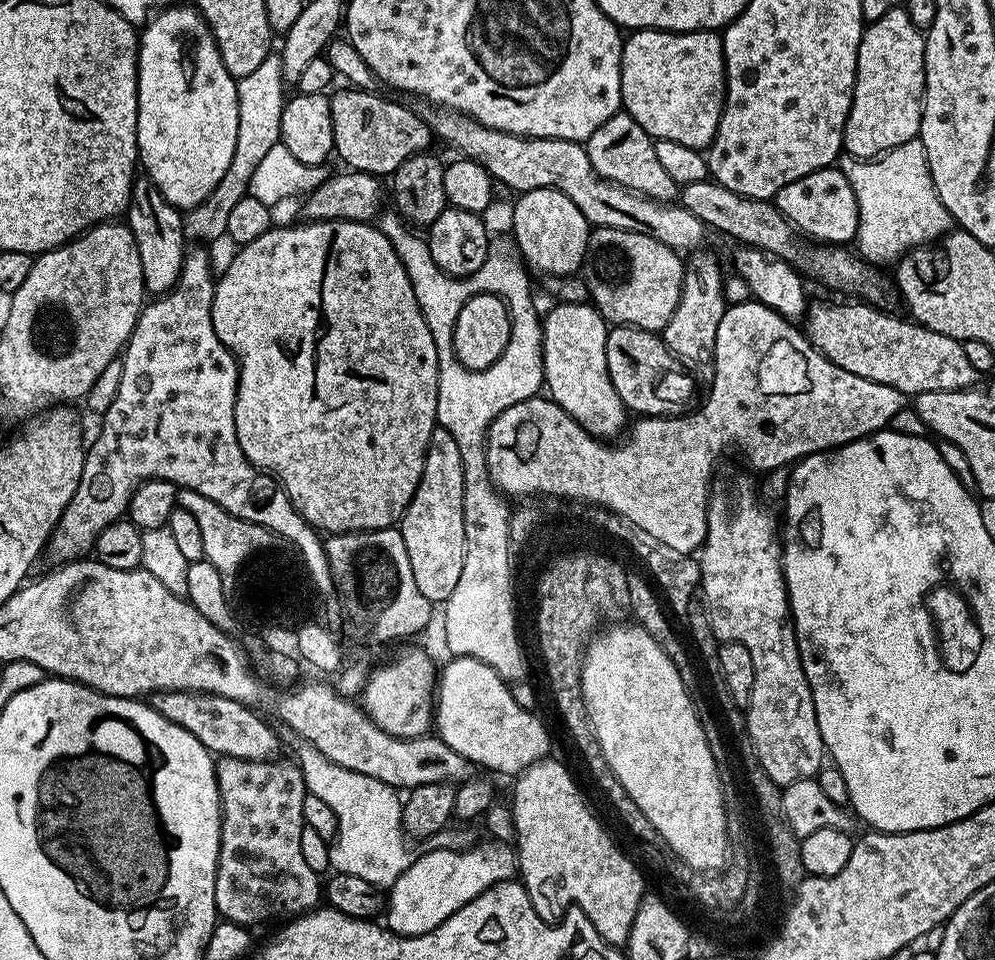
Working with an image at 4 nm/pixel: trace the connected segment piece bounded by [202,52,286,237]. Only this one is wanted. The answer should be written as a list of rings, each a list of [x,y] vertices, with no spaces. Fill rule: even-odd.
[[[276,52],[269,53],[253,73],[239,77],[236,86],[236,93],[238,94],[238,143],[234,146],[234,158],[226,169],[226,174],[222,174],[222,182],[218,182],[216,189],[211,192],[202,205],[203,211],[208,211],[208,232],[212,236],[223,237],[225,235],[226,222],[230,219],[230,213],[234,211],[236,203],[248,195],[250,178],[254,178],[255,169],[262,162],[263,156],[267,155],[267,151],[280,141],[281,114],[286,103],[286,95],[284,96],[286,85],[283,79],[281,58]]]

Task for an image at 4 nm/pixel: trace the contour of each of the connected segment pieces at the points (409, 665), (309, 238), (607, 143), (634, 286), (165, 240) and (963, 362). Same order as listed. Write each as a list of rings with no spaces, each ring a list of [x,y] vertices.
[[[420,648],[400,652],[389,664],[371,669],[362,693],[362,707],[368,717],[386,734],[399,740],[429,735],[434,728],[434,693],[438,683],[438,664]]]
[[[314,221],[296,222],[291,227],[271,227],[262,238],[254,238],[254,242],[243,245],[240,252],[228,264],[228,269],[224,273],[219,273],[216,280],[216,293],[212,303],[212,325],[214,334],[236,358],[238,365],[238,379],[236,382],[236,433],[238,442],[246,454],[246,458],[255,464],[257,468],[274,474],[284,493],[290,498],[290,502],[306,518],[313,528],[324,534],[335,534],[337,532],[369,532],[375,528],[391,528],[404,515],[408,508],[408,503],[414,498],[414,490],[420,481],[422,466],[424,465],[424,455],[430,442],[432,429],[437,427],[436,423],[436,399],[438,398],[438,350],[434,346],[434,338],[430,334],[430,326],[426,326],[426,318],[418,306],[418,298],[414,298],[414,286],[410,286],[410,278],[406,274],[404,264],[398,258],[394,246],[390,242],[387,231],[375,228],[376,224],[362,221]]]
[[[623,110],[616,112],[586,142],[588,157],[592,163],[592,169],[608,180],[611,184],[621,184],[631,192],[638,192],[642,196],[648,196],[651,200],[672,202],[677,199],[678,185],[670,174],[658,163],[658,154],[654,154],[656,141],[634,122],[634,118]]]
[[[624,228],[591,229],[588,238],[588,252],[584,255],[582,277],[588,287],[591,303],[600,311],[600,315],[612,326],[641,328],[647,332],[663,333],[664,327],[680,305],[680,297],[684,290],[686,269],[681,253],[676,249],[658,242],[647,232],[626,231]]]
[[[146,176],[137,177],[133,181],[131,198],[126,209],[126,223],[134,234],[136,249],[141,259],[144,289],[151,295],[164,295],[180,280],[186,251],[181,216],[181,211],[166,202],[161,192]]]
[[[852,302],[856,304],[812,304],[809,303],[806,308],[806,321],[808,320],[808,328],[806,327],[806,335],[808,338],[808,341],[811,342],[813,346],[816,347],[820,353],[825,356],[826,359],[828,359],[830,362],[834,362],[834,366],[842,366],[842,370],[850,370],[850,374],[858,374],[858,378],[866,378],[870,382],[878,382],[882,386],[894,386],[894,390],[898,390],[899,392],[903,392],[905,397],[908,398],[915,398],[918,396],[921,396],[924,392],[962,392],[968,389],[971,389],[973,387],[972,384],[975,382],[976,379],[978,379],[978,373],[976,372],[974,366],[970,366],[970,362],[966,358],[966,350],[964,349],[963,343],[961,341],[955,340],[954,338],[950,338],[946,334],[942,334],[941,332],[935,332],[934,330],[930,330],[929,328],[923,328],[921,324],[913,322],[911,319],[903,318],[904,320],[899,320],[896,316],[891,316],[890,313],[884,312],[888,310],[881,310],[879,307],[873,306],[867,302]]]

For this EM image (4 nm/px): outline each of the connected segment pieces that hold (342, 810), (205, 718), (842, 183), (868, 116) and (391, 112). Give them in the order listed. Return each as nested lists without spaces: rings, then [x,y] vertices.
[[[285,731],[282,740],[296,751],[294,760],[300,766],[307,795],[322,798],[322,802],[334,810],[334,818],[338,818],[336,838],[330,844],[331,867],[336,868],[339,874],[362,878],[378,889],[391,889],[414,859],[402,822],[404,805],[401,793],[386,782],[378,782],[378,778],[370,778],[370,774],[358,774],[354,770],[346,770],[346,766],[330,762],[322,750],[301,740],[295,732]]]
[[[157,692],[150,703],[162,718],[182,726],[182,730],[190,730],[190,734],[194,734],[194,738],[217,757],[274,760],[281,755],[282,740],[278,732],[276,736],[275,730],[263,720],[265,717],[242,702],[205,692]]]
[[[836,166],[811,172],[790,182],[774,197],[774,203],[797,233],[805,237],[813,236],[816,239],[813,241],[824,246],[855,241],[856,232],[860,229],[856,195],[848,179]]]
[[[904,6],[882,14],[865,27],[858,46],[856,85],[852,95],[850,114],[844,127],[843,151],[852,158],[879,158],[892,148],[917,139],[924,109],[924,37],[925,33],[913,26]]]
[[[372,90],[347,91],[331,93],[330,114],[334,122],[335,155],[340,155],[349,169],[388,178],[406,158],[421,155],[427,149],[424,147],[431,142],[432,132],[427,122],[406,105],[375,96],[377,93]]]

